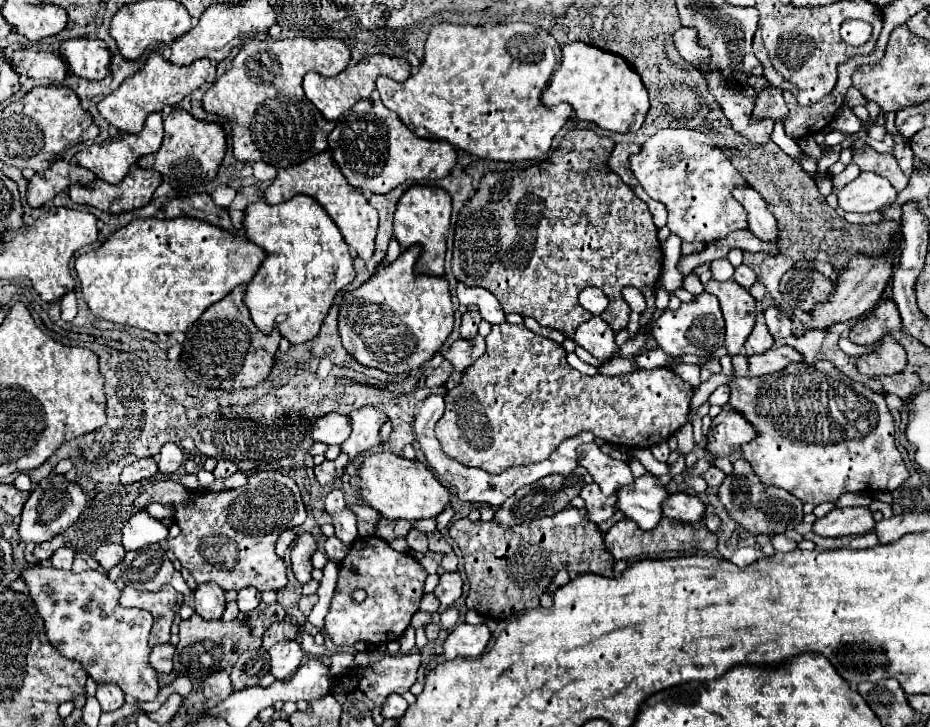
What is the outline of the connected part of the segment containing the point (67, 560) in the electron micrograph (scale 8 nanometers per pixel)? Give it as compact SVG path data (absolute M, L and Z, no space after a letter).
M61 546L59 550L55 550L55 554L49 558L51 564L59 570L71 570L71 564L73 564L73 550L67 548L67 546Z

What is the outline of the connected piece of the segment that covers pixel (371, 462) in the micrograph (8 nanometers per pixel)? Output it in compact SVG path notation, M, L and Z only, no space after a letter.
M393 452L363 456L357 476L361 480L361 500L389 520L415 522L421 518L435 518L449 504L449 490L437 482L433 472L417 460L407 460Z

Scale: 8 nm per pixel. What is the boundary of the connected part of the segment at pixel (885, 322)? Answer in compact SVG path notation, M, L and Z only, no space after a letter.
M885 300L883 304L873 308L867 314L867 318L861 318L855 322L849 338L853 344L861 344L861 346L875 344L885 334L891 334L893 330L901 328L899 322L901 322L901 318L899 318L897 306L893 304L893 300Z

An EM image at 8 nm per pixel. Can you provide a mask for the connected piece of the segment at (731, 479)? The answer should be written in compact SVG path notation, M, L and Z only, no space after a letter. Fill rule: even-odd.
M743 460L735 462L733 474L723 480L723 484L717 490L717 496L725 506L725 510L729 512L729 516L751 534L767 534L767 536L783 534L785 530L795 528L803 518L801 500L795 500L795 496L783 492L781 488L763 488L763 484L759 484L759 476L755 476L751 472L751 466L743 464Z

